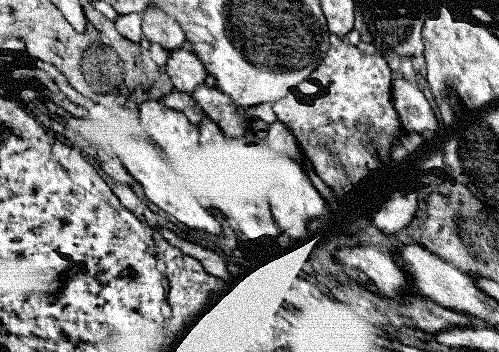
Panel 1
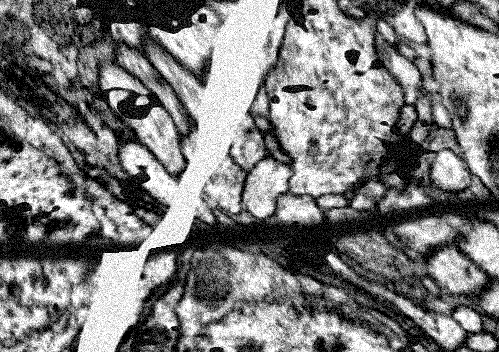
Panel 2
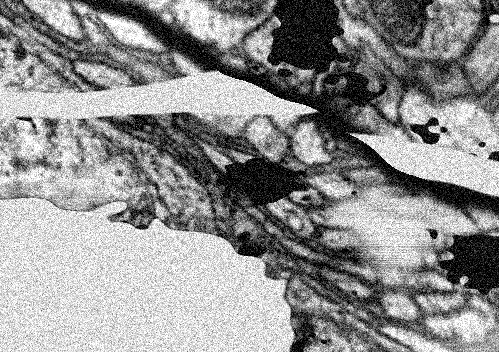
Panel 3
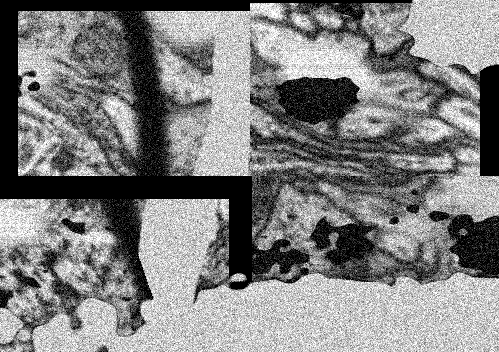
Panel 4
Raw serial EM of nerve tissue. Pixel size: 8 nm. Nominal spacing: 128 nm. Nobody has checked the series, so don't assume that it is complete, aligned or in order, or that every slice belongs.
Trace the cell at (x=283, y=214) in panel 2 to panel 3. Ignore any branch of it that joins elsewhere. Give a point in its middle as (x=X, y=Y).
(x=272, y=147)

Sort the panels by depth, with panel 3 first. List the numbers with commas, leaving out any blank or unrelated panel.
3, 4, 1, 2

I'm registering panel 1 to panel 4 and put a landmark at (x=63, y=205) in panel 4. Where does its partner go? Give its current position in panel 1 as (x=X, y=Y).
(x=106, y=212)

